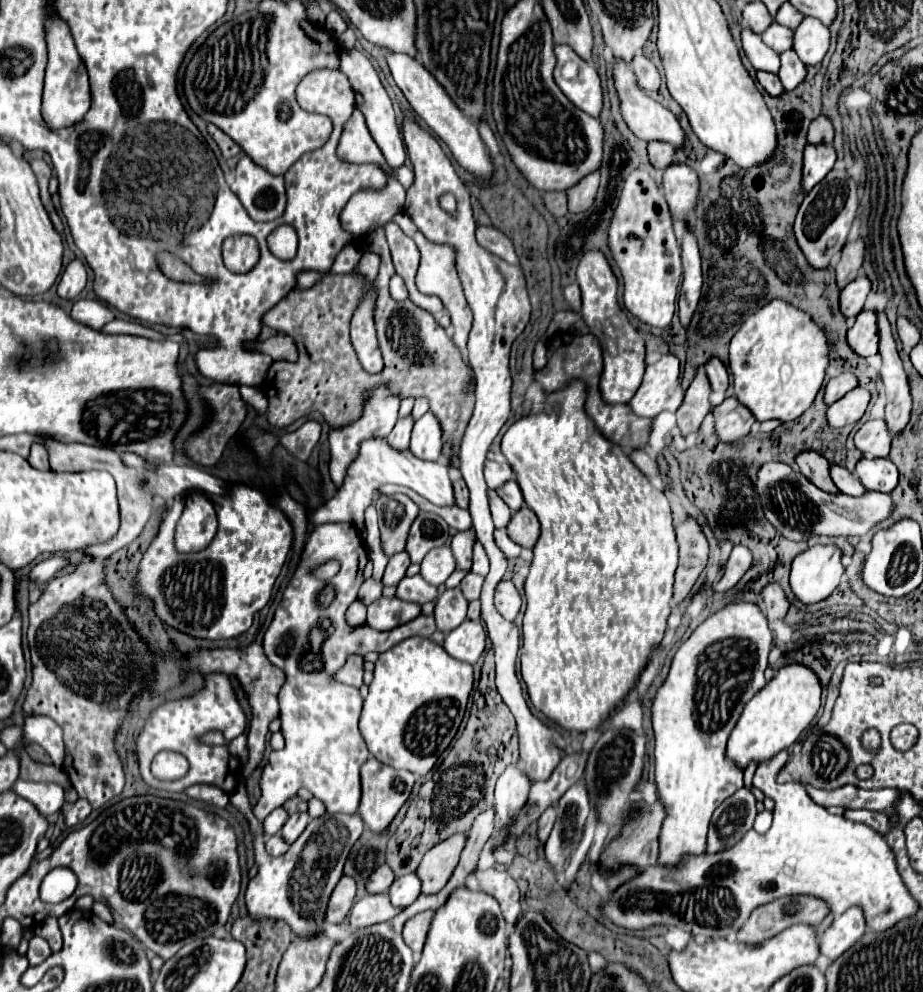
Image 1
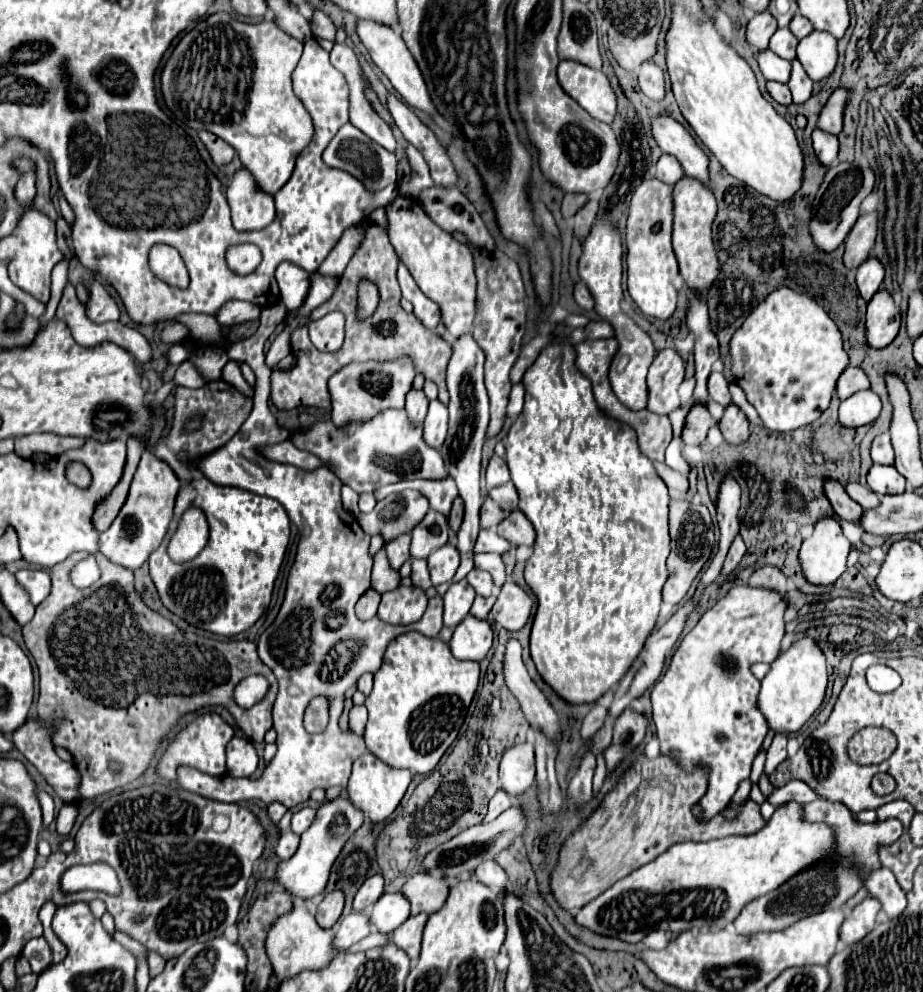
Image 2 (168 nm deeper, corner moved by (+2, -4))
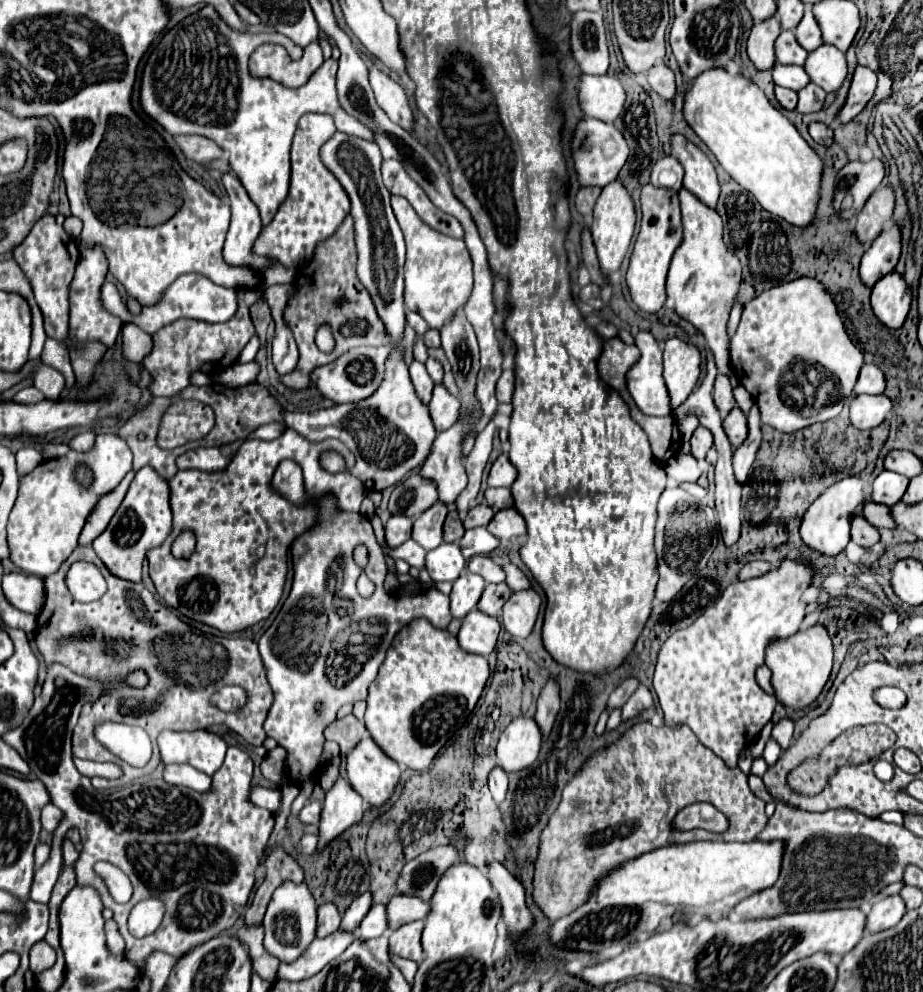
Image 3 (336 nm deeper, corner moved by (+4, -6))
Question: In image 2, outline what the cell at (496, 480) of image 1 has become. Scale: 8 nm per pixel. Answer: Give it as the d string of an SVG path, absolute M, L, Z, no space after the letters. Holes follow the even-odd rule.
M492 456L490 464L486 468L486 484L488 484L488 488L506 484L508 480L510 480L510 472L508 472L506 462L502 458L498 458L498 456Z

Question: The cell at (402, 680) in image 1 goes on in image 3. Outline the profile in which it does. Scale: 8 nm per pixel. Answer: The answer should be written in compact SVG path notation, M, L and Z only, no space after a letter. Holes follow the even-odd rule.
M426 618L406 624L368 688L364 724L376 744L400 766L426 770L446 740L474 710L490 666L484 656L464 652L448 630L432 626Z

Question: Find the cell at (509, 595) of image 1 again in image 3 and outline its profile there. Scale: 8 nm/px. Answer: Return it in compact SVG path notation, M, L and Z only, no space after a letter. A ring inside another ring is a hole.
M536 590L514 592L514 596L510 596L510 600L506 602L506 608L502 608L502 626L514 638L530 636L540 606L542 606L542 598Z

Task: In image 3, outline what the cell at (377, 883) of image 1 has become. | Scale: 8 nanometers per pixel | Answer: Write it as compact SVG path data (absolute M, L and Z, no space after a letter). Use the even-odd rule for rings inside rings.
M370 892L358 896L358 898L348 906L348 910L344 912L344 916L342 916L342 924L340 924L340 930L344 930L344 932L356 932L356 928L358 928L360 922L362 922L362 918L368 914L370 906L372 906Z

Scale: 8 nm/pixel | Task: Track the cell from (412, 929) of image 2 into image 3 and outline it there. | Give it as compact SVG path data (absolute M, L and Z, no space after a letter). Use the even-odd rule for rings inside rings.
M416 920L392 932L390 934L390 952L400 958L408 958L420 964L424 960L424 952L420 946L422 928L424 928L424 920Z

